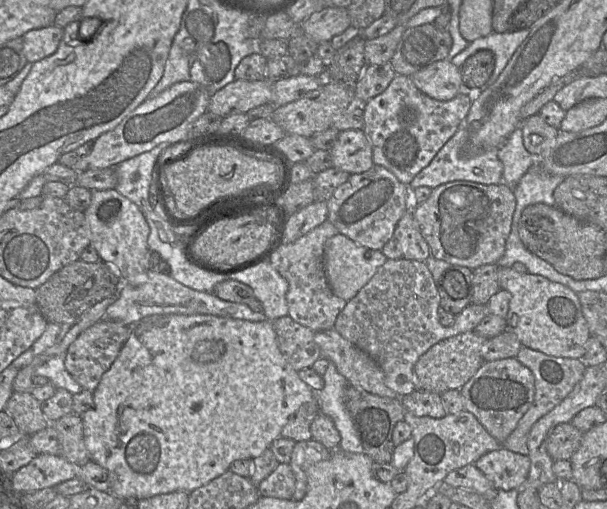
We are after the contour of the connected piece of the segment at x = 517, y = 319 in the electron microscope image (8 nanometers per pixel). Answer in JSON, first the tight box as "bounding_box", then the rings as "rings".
{"bounding_box":[498,267,590,358],"rings":[[[499,267],[498,277],[500,289],[511,295],[507,330],[514,333],[523,346],[551,356],[583,358],[590,333],[575,292],[540,275],[518,273],[512,267]]]}

